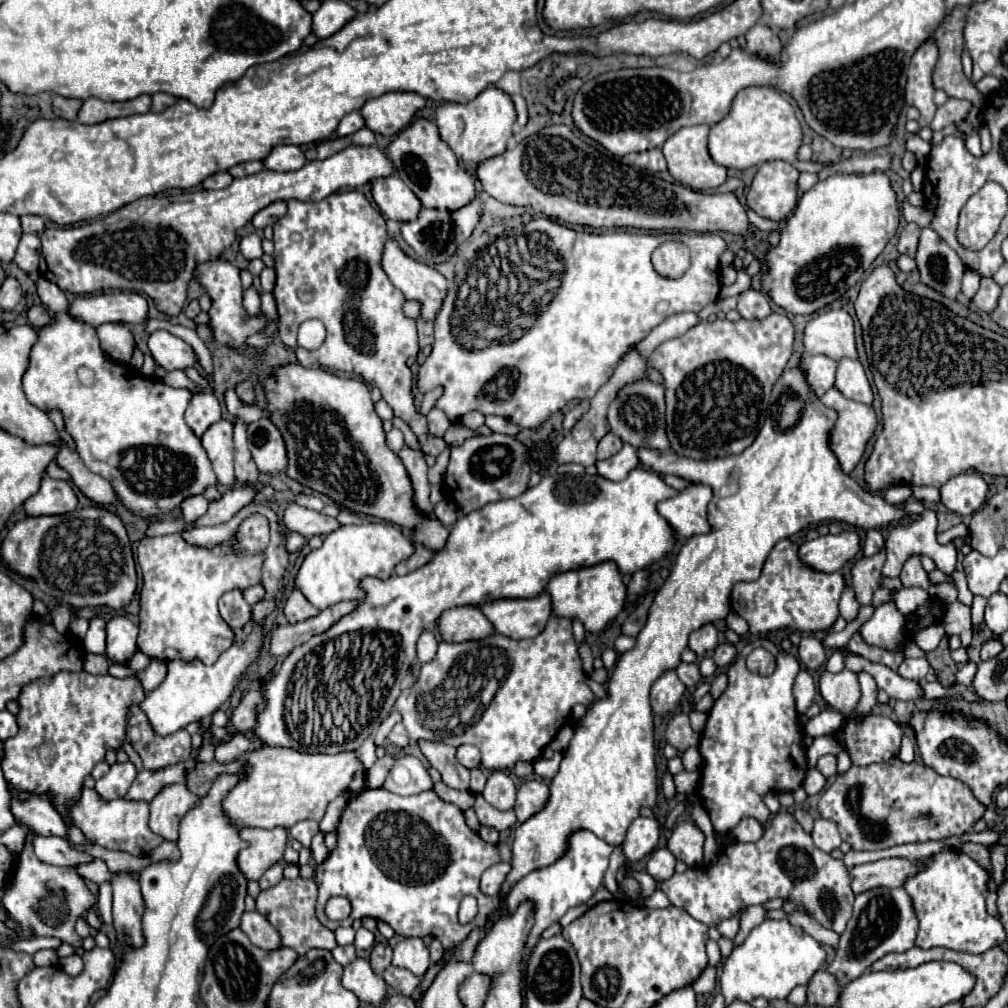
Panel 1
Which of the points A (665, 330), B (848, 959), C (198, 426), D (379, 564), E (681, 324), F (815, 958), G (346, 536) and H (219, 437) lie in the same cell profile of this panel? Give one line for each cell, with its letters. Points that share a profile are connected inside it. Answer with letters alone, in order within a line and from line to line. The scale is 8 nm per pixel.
A E
B
C
D G
F
H

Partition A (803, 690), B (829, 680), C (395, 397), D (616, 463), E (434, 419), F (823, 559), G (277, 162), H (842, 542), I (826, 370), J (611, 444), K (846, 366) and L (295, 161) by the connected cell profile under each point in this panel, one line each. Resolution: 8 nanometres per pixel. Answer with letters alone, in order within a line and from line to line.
A
B
C
D
E
F H
G L
I
J
K

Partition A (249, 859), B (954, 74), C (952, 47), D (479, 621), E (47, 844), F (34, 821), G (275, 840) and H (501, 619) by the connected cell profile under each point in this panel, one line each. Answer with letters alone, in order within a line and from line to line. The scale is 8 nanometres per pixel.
A G
B C
D
E
F
H

